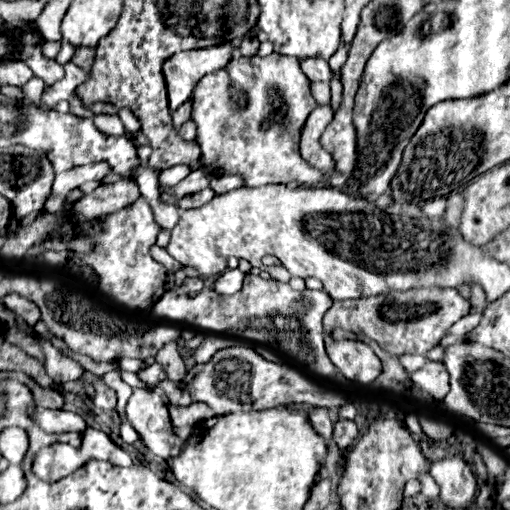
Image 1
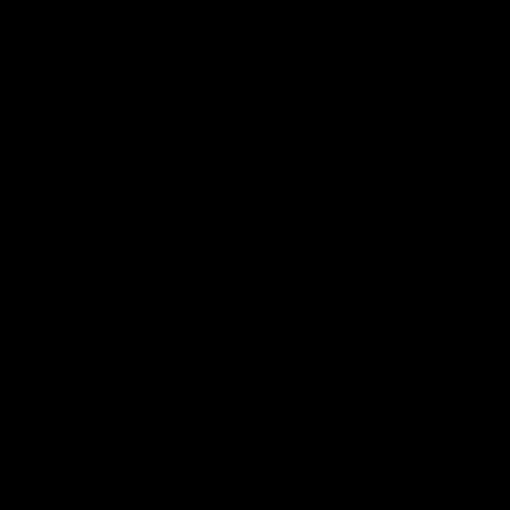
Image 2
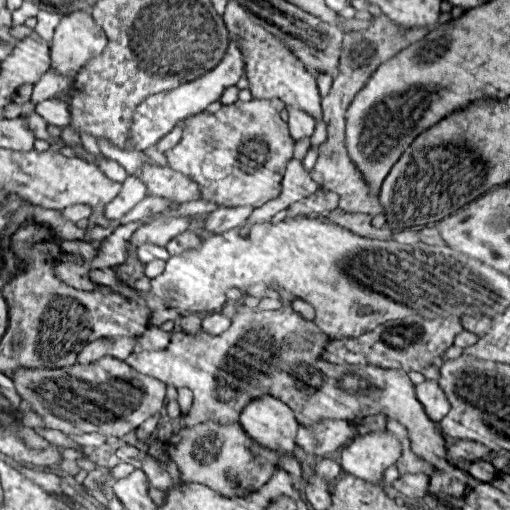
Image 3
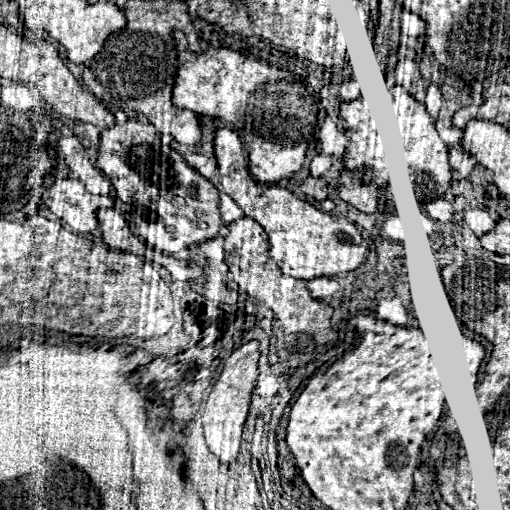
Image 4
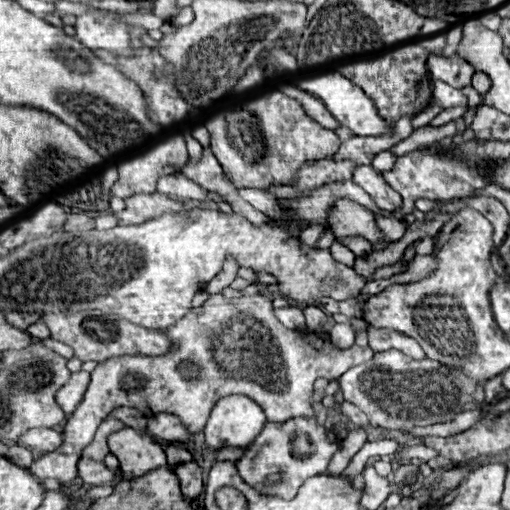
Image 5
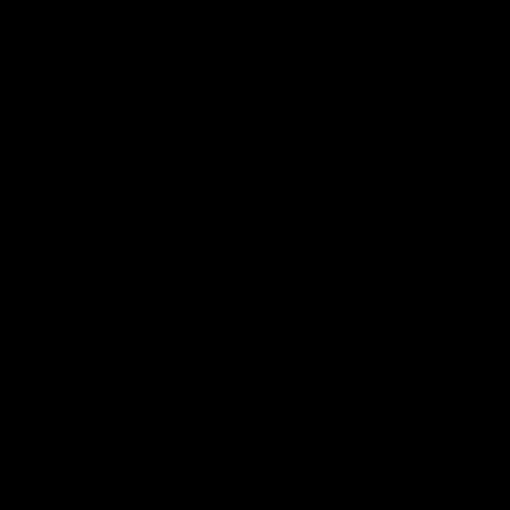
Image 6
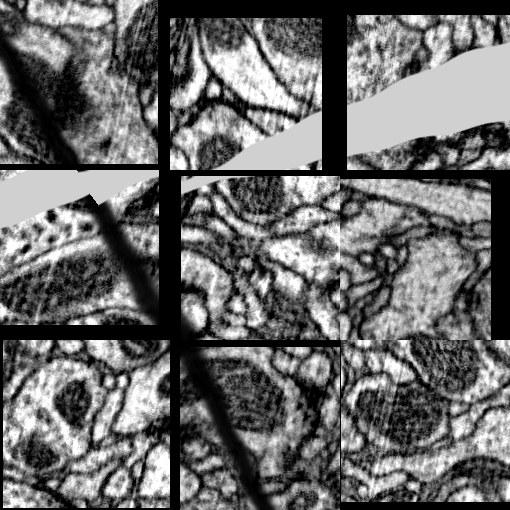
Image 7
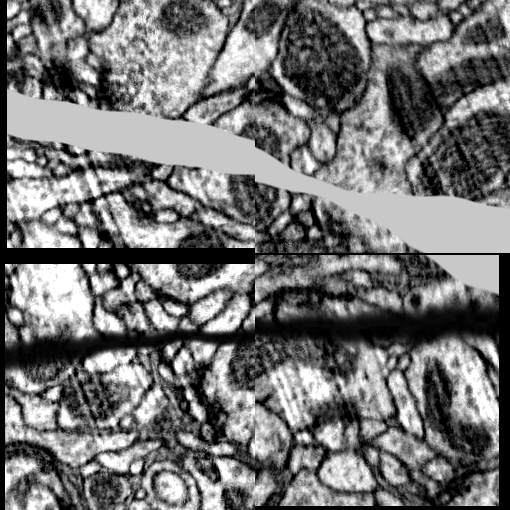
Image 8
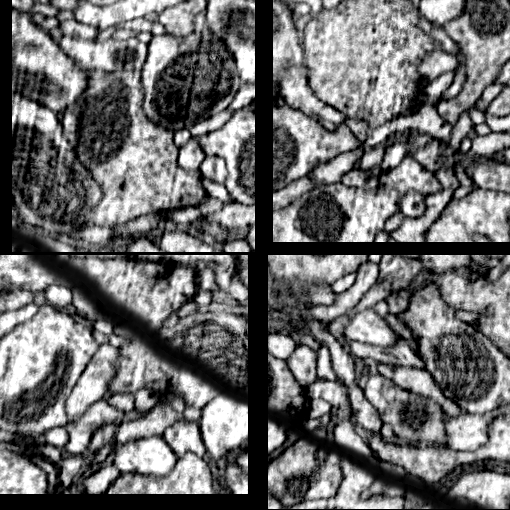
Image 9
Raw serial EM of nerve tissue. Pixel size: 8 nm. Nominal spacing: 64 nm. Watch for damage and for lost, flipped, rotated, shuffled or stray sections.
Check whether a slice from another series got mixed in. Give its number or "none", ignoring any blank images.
4

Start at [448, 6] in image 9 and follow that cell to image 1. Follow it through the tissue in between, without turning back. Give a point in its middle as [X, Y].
[95, 10]

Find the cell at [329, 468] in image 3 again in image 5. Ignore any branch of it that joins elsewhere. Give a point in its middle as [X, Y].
[175, 455]

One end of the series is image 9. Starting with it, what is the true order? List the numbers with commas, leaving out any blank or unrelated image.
9, 8, 7, 5, 3, 1

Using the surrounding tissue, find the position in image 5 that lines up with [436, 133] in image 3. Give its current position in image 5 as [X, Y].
[83, 152]

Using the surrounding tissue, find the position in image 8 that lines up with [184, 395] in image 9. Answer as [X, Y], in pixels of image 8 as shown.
[311, 416]

